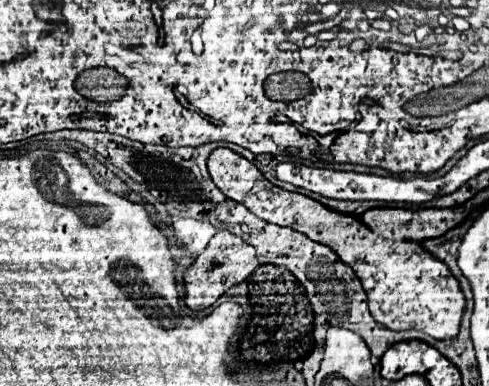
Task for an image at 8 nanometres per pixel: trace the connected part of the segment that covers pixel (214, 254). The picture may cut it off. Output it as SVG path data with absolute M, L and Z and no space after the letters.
M219 230L211 238L209 246L195 258L195 262L185 272L185 288L187 288L185 304L191 310L209 308L231 286L241 284L243 280L247 280L255 272L257 266L259 266L259 262L257 262L257 256L255 256L253 246L249 246L243 238L239 238L235 234L229 234L229 230L227 232L225 230Z

